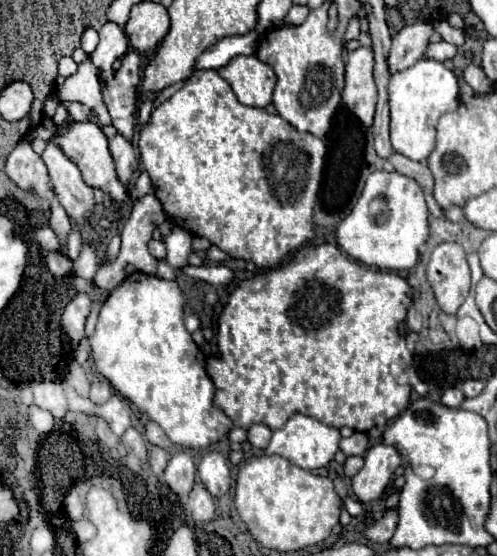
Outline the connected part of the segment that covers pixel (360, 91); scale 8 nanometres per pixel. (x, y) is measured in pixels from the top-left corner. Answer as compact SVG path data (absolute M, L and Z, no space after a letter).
M360 46L348 52L346 58L346 86L342 92L342 102L360 118L360 122L370 128L376 110L376 84L372 78L374 52L372 48Z

